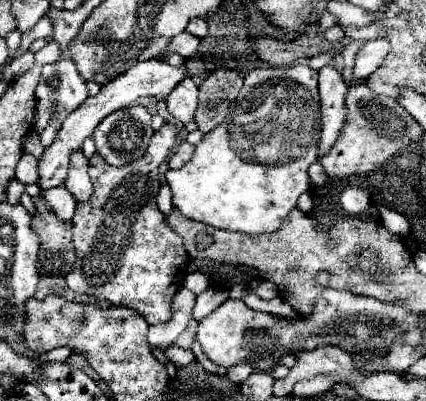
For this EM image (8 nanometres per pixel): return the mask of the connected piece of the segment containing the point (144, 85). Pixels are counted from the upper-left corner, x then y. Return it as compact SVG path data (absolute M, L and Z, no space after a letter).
M154 59L150 61L142 61L136 63L130 71L126 71L124 75L120 75L118 79L106 83L98 95L88 97L86 103L82 103L82 107L78 107L78 111L72 111L66 117L66 123L62 125L62 129L58 131L54 143L44 151L42 161L38 163L38 171L42 173L42 183L40 189L52 189L58 187L66 181L66 171L68 171L68 163L70 163L70 155L74 151L82 149L84 139L92 137L94 129L98 127L98 123L108 117L110 113L128 107L130 103L134 103L138 97L148 97L148 95L168 95L182 79L186 73L186 65L182 67L170 67L168 63L154 63Z

